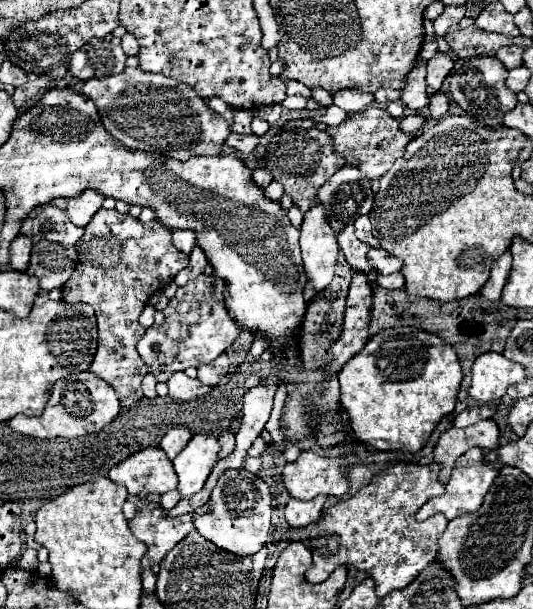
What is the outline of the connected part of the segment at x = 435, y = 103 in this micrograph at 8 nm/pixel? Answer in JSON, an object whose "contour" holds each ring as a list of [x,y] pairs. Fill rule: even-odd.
{"contour":[[[442,91],[434,93],[434,95],[430,97],[430,103],[428,103],[428,113],[430,113],[430,117],[432,117],[432,119],[440,119],[442,115],[446,115],[446,111],[448,111],[448,97],[446,97]]]}

